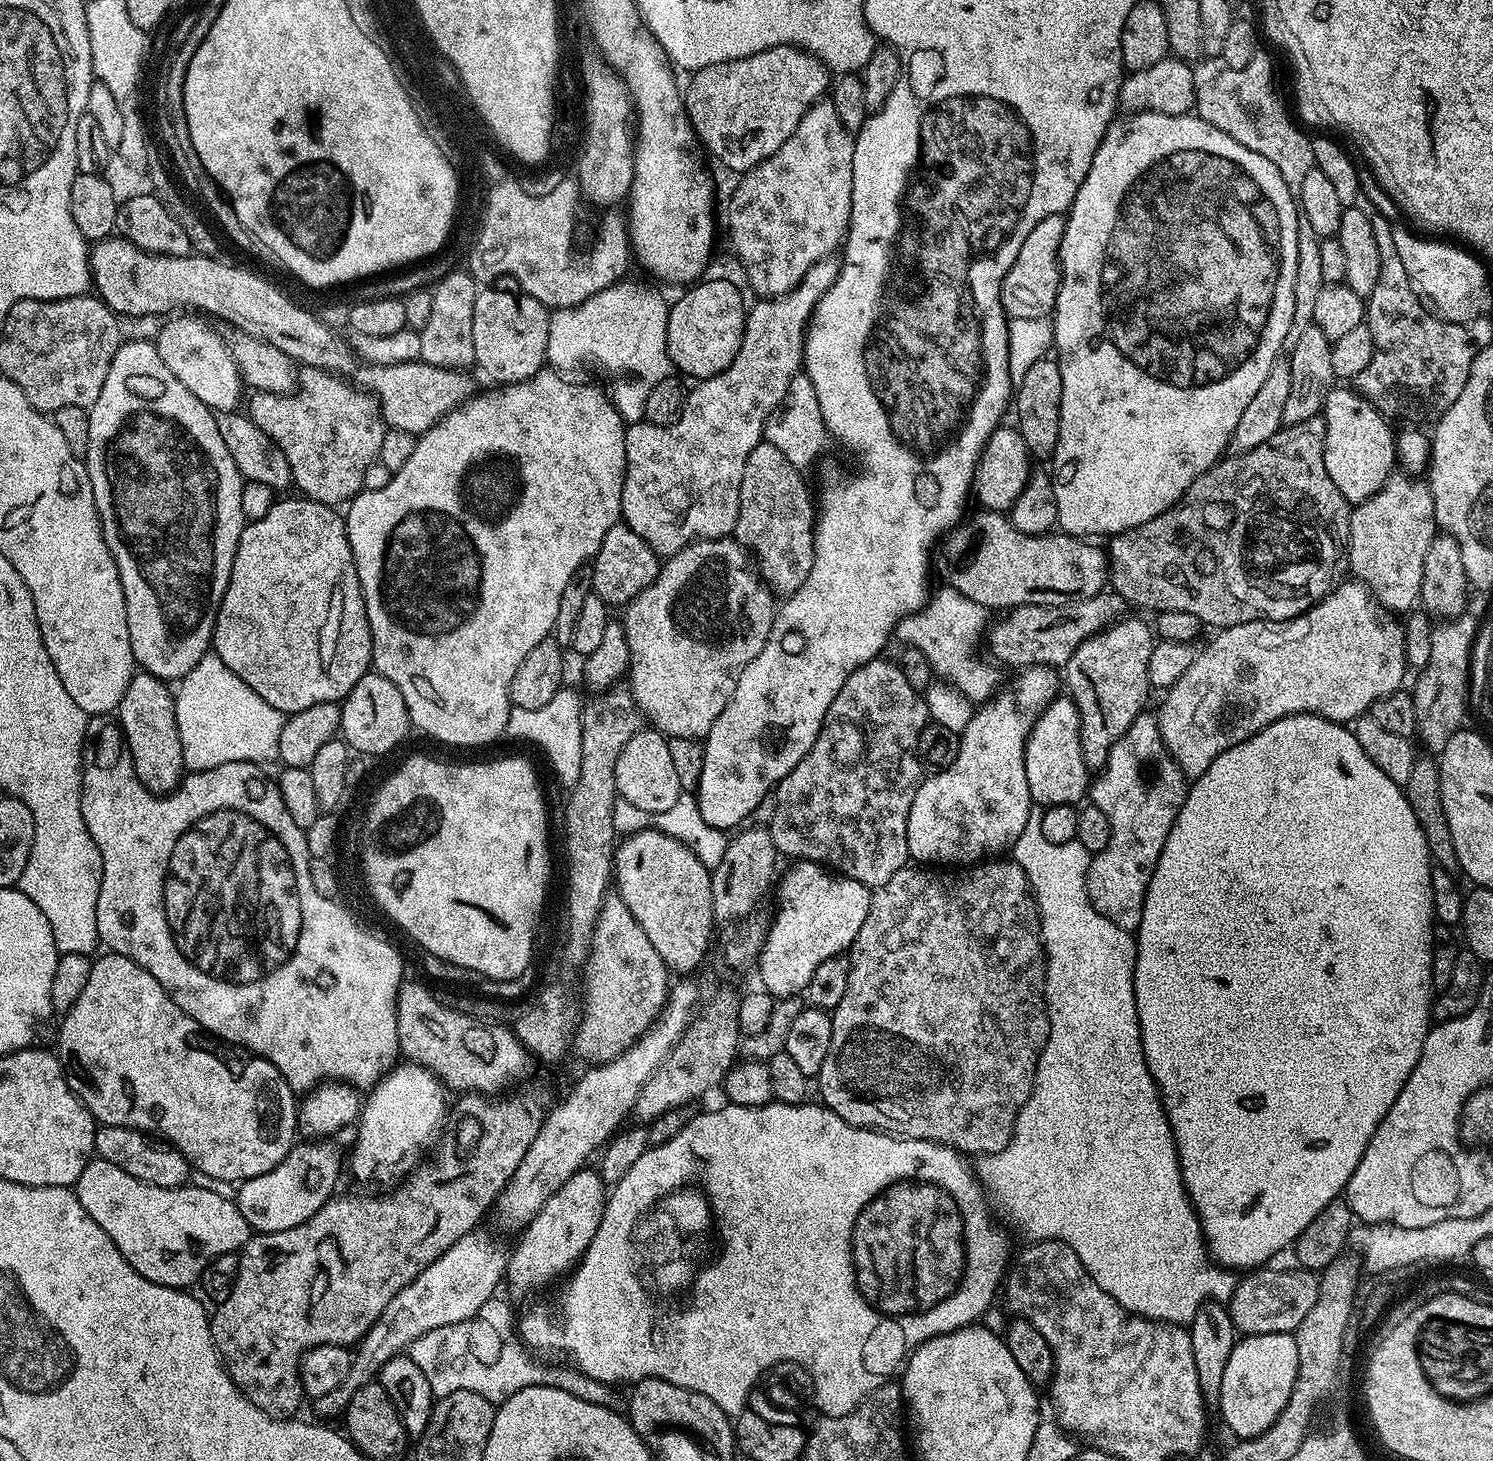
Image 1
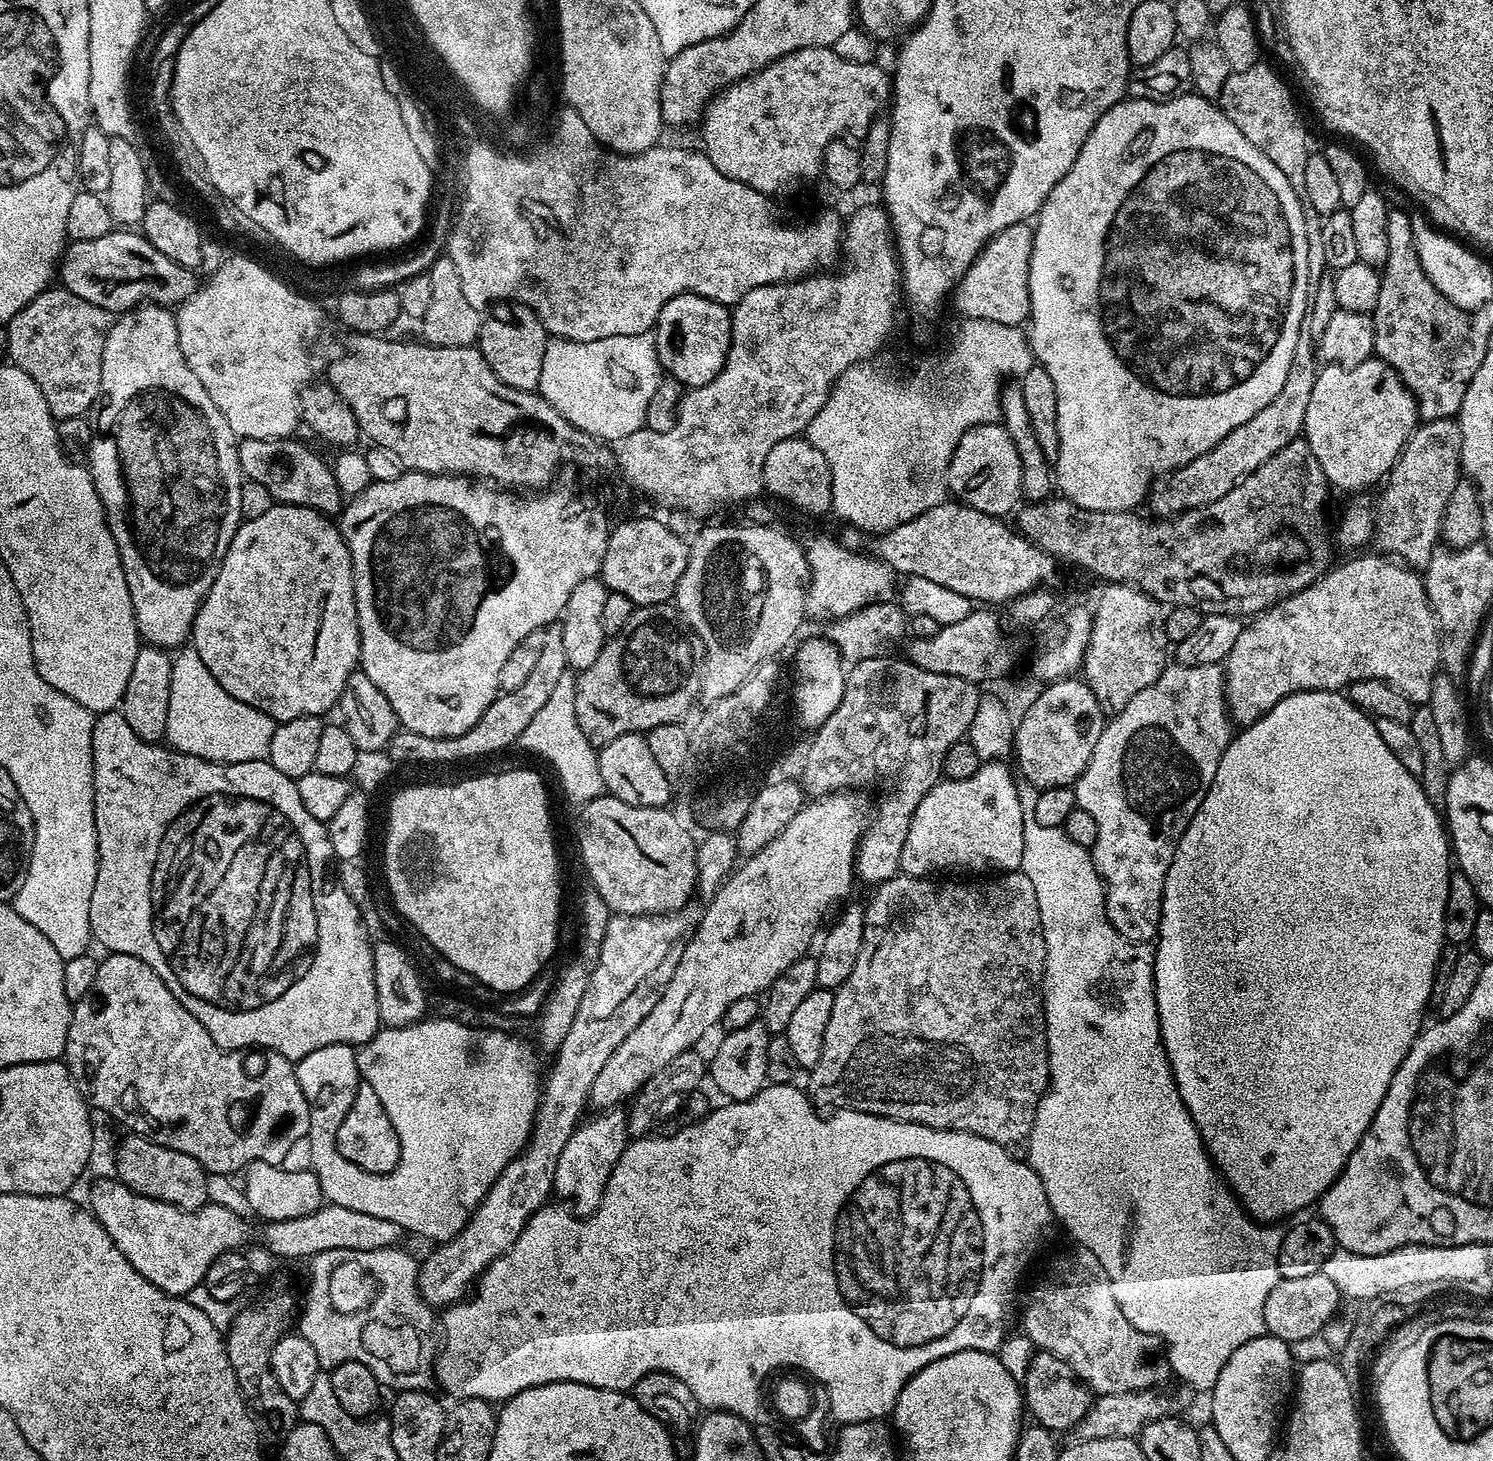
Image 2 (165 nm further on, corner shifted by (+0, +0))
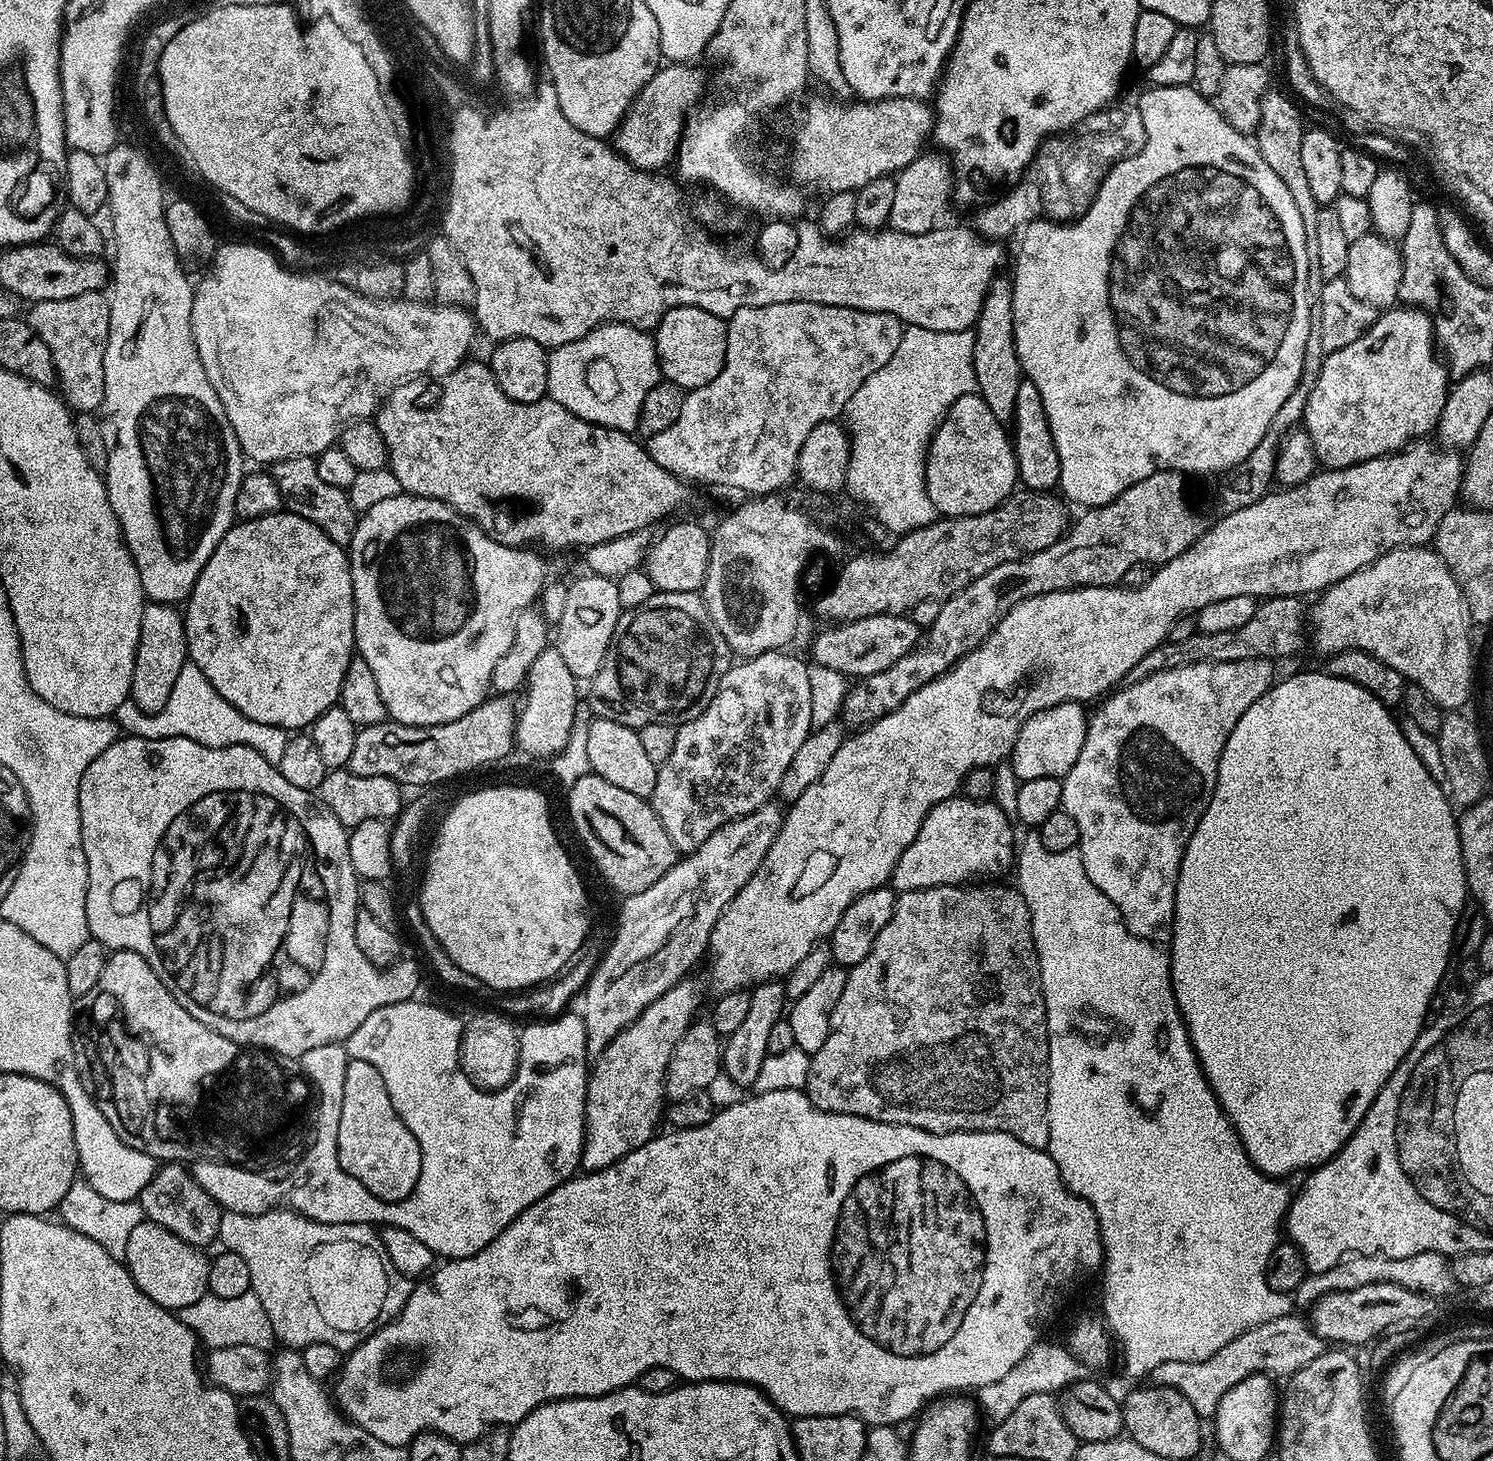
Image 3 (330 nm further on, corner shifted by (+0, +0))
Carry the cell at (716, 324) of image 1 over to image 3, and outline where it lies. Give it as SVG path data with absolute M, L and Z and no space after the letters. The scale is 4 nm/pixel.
M680 306L670 310L656 325L654 339L661 377L685 390L714 382L714 378L718 378L718 370L722 370L726 362L728 325L725 317L715 316L701 308Z

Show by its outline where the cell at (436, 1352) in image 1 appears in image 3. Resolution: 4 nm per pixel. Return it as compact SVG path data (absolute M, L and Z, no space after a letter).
M277 1206L262 1214L238 1214L237 1212L221 1211L220 1214L220 1235L219 1243L227 1251L238 1254L238 1258L242 1258L246 1262L246 1266L250 1269L251 1290L258 1296L262 1302L263 1309L266 1310L267 1317L273 1327L275 1339L281 1345L297 1350L302 1350L311 1344L325 1344L326 1346L334 1346L342 1354L347 1354L352 1349L358 1347L369 1334L383 1324L391 1324L396 1319L396 1315L402 1310L402 1306L406 1306L406 1302L410 1298L414 1287L413 1281L406 1278L402 1274L398 1274L398 1270L394 1266L394 1262L390 1258L390 1254L386 1254L386 1246L380 1241L380 1232L371 1224L323 1224L317 1220L306 1218L302 1214L293 1212L287 1206Z

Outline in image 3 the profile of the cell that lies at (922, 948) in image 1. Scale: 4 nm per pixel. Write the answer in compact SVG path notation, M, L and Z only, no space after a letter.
M984 882L979 886L943 884L933 888L910 890L897 895L894 914L890 914L890 922L886 922L886 926L882 926L882 934L878 934L878 938L874 938L874 946L870 946L870 954L866 954L866 958L862 958L862 962L858 962L854 967L848 969L846 987L842 989L842 998L838 998L838 1006L834 1006L834 1014L830 1018L830 1034L822 1045L822 1050L811 1053L806 1091L812 1104L818 1106L818 1110L826 1110L834 1114L861 1116L867 1120L882 1122L883 1124L901 1124L911 1128L921 1128L927 1132L1005 1132L1022 1142L1026 1142L1026 1146L1041 1150L1047 1149L1050 1138L1050 1126L1048 1125L1048 1027L1046 1026L1044 991L1040 985L1040 963L1036 953L1036 943L1032 937L1032 919L1026 898L1022 898L1019 887L1007 888L1006 885L1000 883L1004 882Z

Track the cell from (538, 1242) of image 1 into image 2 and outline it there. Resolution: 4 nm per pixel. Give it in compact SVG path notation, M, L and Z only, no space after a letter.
M623 1107L606 1108L592 1115L596 1116L589 1115L576 1125L566 1146L562 1146L562 1154L558 1154L558 1170L554 1170L555 1195L571 1205L581 1217L592 1215L602 1202L606 1182L630 1143L628 1118Z

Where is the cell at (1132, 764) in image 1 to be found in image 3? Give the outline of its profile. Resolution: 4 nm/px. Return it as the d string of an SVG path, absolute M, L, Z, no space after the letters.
M1250 658L1238 662L1198 662L1194 666L1178 666L1178 670L1162 670L1113 691L1103 701L1105 704L1096 713L1091 713L1082 754L1078 754L1078 762L1074 762L1074 766L1062 777L1062 811L1070 814L1074 822L1078 822L1078 834L1080 835L1078 847L1086 866L1086 878L1090 878L1090 882L1094 882L1094 886L1098 886L1098 890L1102 890L1102 894L1106 894L1106 898L1114 902L1130 934L1148 940L1151 944L1163 945L1171 941L1174 926L1174 898L1182 854L1190 842L1190 834L1194 834L1214 794L1214 786L1218 778L1218 762L1222 758L1226 738L1230 738L1230 730L1238 726L1238 718L1242 718L1242 714L1246 714L1246 710L1250 710L1250 706L1254 706L1254 702L1258 702L1258 698L1262 698L1262 694L1266 694L1272 687L1274 683L1272 667L1274 667L1273 661Z

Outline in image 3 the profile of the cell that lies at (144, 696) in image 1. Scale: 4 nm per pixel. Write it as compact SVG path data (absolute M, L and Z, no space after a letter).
M145 603L134 658L131 703L136 703L144 712L160 712L167 704L169 707L176 695L178 673L186 663L189 663L188 643L181 609L170 604Z

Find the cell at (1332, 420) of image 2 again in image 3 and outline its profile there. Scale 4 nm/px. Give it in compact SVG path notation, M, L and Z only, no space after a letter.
M1393 306L1387 310L1381 311L1377 315L1375 322L1358 338L1355 342L1350 342L1350 346L1342 346L1342 350L1334 350L1327 353L1320 361L1320 373L1310 390L1310 398L1306 402L1306 410L1302 421L1303 431L1308 433L1312 449L1316 455L1317 461L1325 469L1330 468L1349 468L1355 464L1366 462L1370 458L1379 456L1388 456L1392 452L1399 452L1401 448L1408 447L1409 444L1419 441L1421 438L1435 429L1438 418L1442 414L1442 406L1446 406L1446 398L1450 387L1450 377L1448 369L1437 349L1434 347L1434 337L1432 334L1432 319L1421 312L1419 308L1409 308L1407 306Z

